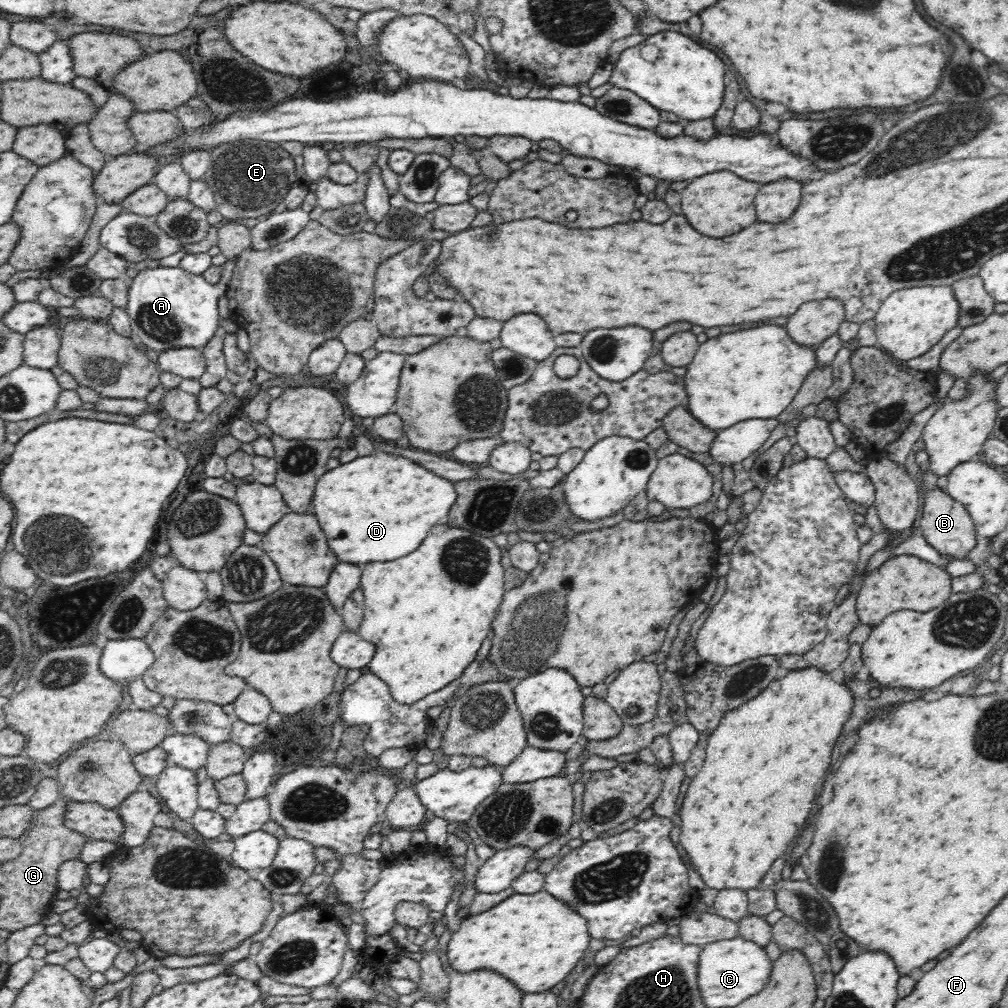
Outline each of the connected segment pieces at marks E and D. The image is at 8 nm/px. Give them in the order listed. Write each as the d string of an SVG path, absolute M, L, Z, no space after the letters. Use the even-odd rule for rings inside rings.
M245 138L224 142L210 151L211 165L202 179L214 193L215 209L230 222L237 218L268 216L292 186L299 184L293 156L278 142Z
M374 452L372 453L372 456L356 458L356 460L348 462L348 464L341 464L338 468L326 472L326 474L318 480L315 492L312 496L314 515L317 517L317 522L322 531L324 531L324 535L326 535L328 547L330 547L330 549L334 551L334 555L336 555L337 562L350 563L359 566L363 566L369 562L388 562L396 560L397 558L400 558L400 556L406 556L406 554L414 552L414 550L420 546L420 542L426 538L426 534L430 532L432 526L435 527L436 525L445 522L448 512L455 500L456 492L452 481L445 480L436 474L430 474L426 468L422 468L422 466L418 466L418 464L414 464L414 462L411 462L406 458L390 456L390 454L384 454L384 452Z

